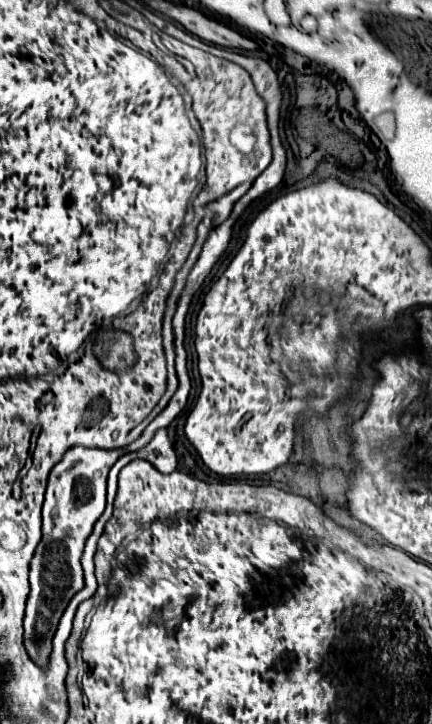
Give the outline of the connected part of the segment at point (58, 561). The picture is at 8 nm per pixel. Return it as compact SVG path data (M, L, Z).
M142 437L120 449L74 445L48 475L46 499L42 505L42 541L30 561L30 595L24 617L24 645L32 661L38 661L38 665L48 663L50 641L56 625L70 599L84 587L80 557L84 543L92 533L94 521L98 521L106 507L106 475L122 453L142 447L140 439Z

